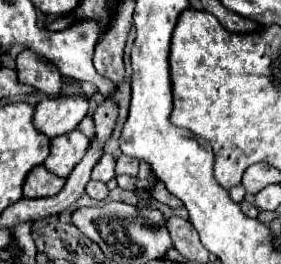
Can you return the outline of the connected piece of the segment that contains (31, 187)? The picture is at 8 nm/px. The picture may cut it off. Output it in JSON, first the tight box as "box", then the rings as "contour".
{"box":[24,165,66,197],"contour":[[[36,165],[24,181],[24,197],[52,197],[58,195],[58,191],[62,191],[62,187],[66,185],[66,179],[50,173],[44,165]]]}

